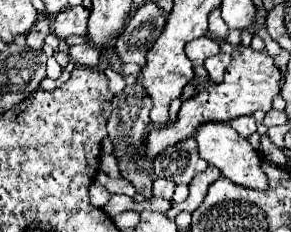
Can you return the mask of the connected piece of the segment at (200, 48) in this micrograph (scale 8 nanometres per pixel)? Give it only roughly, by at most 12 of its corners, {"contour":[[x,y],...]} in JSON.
{"contour":[[210,37],[194,39],[186,55],[194,65],[194,85],[208,83],[206,57],[220,53]]}

